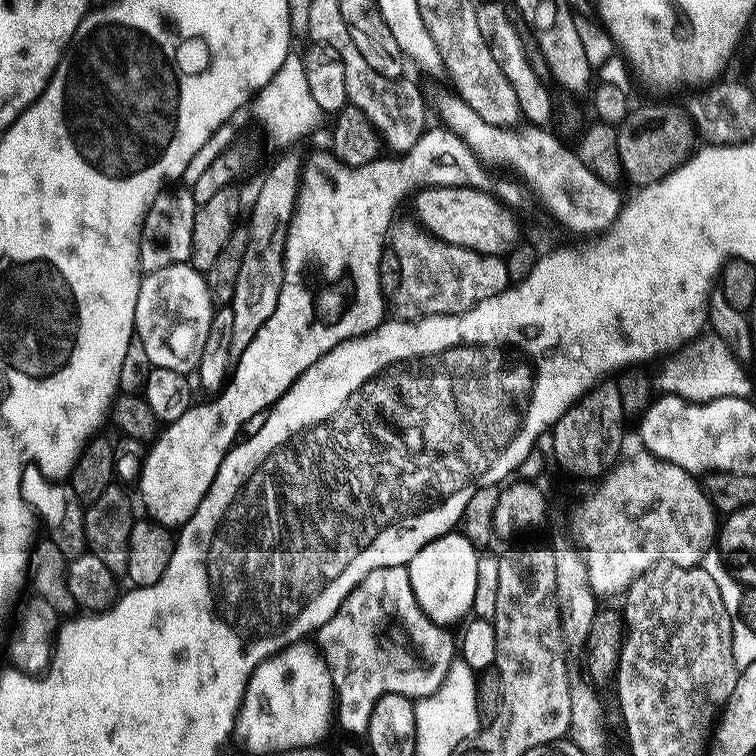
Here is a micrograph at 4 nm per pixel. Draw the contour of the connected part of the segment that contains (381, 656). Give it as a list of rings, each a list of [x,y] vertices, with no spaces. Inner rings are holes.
[[[405,565],[386,566],[385,568],[376,568],[370,574],[366,574],[366,578],[362,578],[362,582],[357,588],[344,599],[342,606],[338,611],[330,617],[323,626],[317,628],[314,633],[314,644],[318,649],[320,656],[323,657],[324,665],[328,667],[328,673],[332,679],[332,691],[334,693],[334,716],[340,724],[352,736],[363,737],[368,730],[370,722],[370,714],[374,710],[374,706],[383,696],[406,696],[414,698],[418,693],[418,684],[437,684],[439,688],[446,678],[453,660],[458,656],[458,640],[454,635],[451,636],[449,629],[442,624],[436,624],[422,610],[422,606],[416,600],[414,590],[410,586],[410,574]]]

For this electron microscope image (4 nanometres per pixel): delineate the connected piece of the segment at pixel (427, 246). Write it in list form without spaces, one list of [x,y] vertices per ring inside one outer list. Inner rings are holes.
[[[396,222],[390,229],[390,251],[398,254],[402,266],[402,282],[390,297],[390,312],[395,319],[415,322],[428,316],[460,316],[509,287],[507,266],[501,257],[447,244],[412,224]]]

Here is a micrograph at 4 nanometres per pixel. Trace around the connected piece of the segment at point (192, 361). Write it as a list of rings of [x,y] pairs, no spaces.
[[[191,263],[171,264],[147,273],[141,279],[138,290],[134,336],[144,347],[149,365],[185,374],[195,373],[213,339],[212,308],[214,301],[207,279]]]

